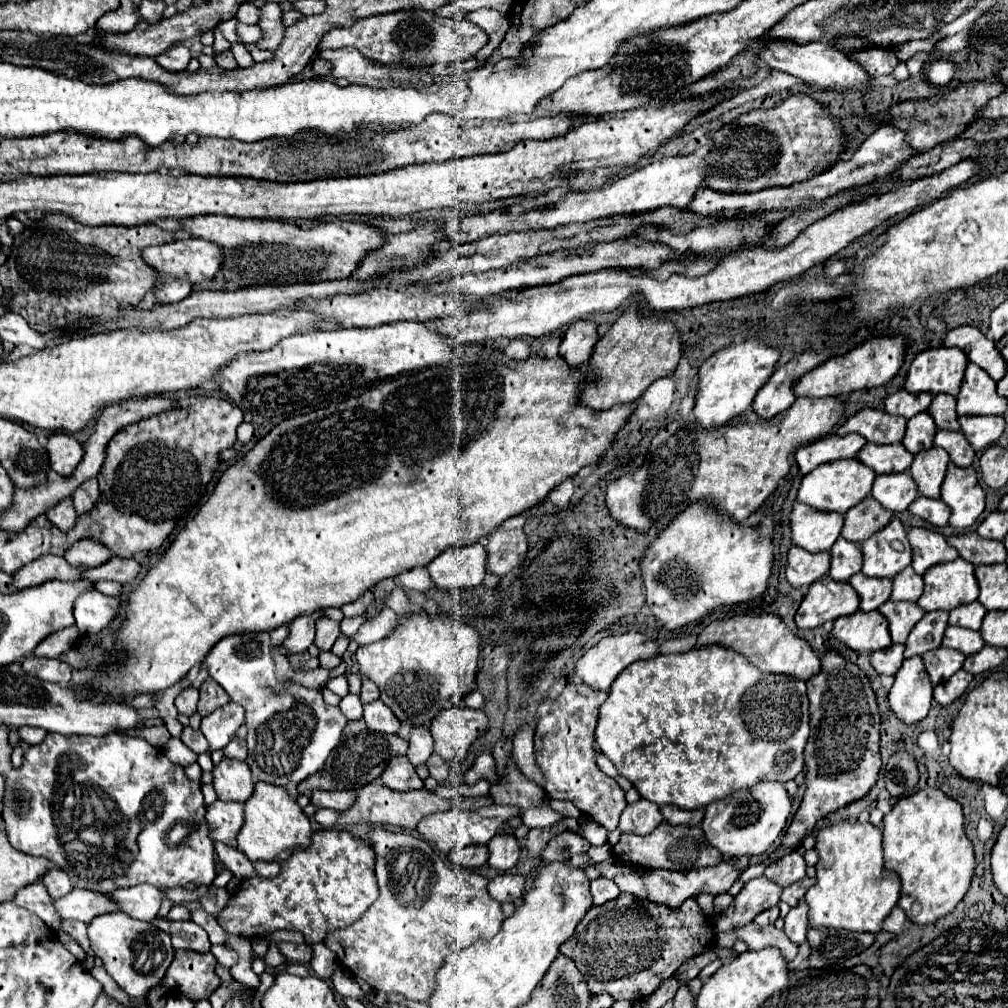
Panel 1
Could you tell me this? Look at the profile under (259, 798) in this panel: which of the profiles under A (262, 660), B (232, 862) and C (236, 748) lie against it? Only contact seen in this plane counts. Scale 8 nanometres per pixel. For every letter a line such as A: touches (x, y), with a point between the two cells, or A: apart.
A: touches (269, 783)
B: touches (245, 854)
C: apart

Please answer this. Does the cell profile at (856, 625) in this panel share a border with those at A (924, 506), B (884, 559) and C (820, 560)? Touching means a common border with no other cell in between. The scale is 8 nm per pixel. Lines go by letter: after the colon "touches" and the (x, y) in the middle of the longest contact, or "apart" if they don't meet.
A: apart
B: apart
C: apart

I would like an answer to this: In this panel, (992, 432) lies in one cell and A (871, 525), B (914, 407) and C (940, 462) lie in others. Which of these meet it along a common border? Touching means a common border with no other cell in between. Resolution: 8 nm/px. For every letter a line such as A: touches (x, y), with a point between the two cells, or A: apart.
A: apart
B: apart
C: apart

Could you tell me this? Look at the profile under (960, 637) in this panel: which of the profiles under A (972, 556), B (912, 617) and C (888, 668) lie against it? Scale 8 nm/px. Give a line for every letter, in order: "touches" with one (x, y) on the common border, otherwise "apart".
A: apart
B: apart
C: apart

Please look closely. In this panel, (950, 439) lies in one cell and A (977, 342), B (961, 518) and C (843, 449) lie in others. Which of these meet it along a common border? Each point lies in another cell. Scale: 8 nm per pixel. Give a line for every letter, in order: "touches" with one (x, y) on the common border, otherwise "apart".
A: apart
B: touches (958, 465)
C: apart

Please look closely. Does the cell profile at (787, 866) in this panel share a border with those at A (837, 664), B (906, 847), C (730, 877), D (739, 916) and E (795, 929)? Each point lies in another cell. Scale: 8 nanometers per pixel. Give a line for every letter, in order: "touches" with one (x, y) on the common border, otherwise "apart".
A: touches (788, 852)
B: apart
C: apart
D: touches (773, 881)
E: apart

